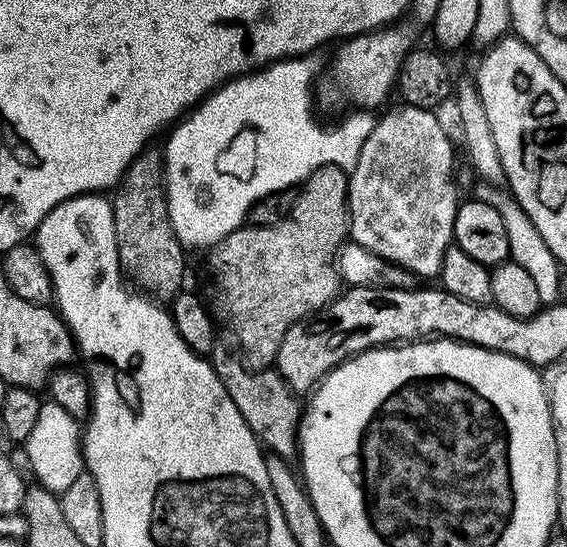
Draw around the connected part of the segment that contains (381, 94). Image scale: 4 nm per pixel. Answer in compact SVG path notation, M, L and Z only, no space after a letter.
M397 22L360 36L350 36L333 56L333 65L324 69L315 84L315 100L325 108L344 110L377 110L377 107L394 91L401 59L413 51L417 40L417 28L413 24Z

